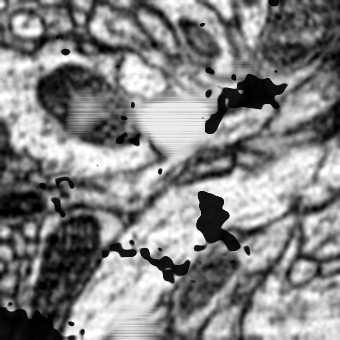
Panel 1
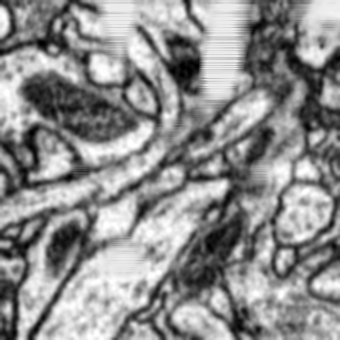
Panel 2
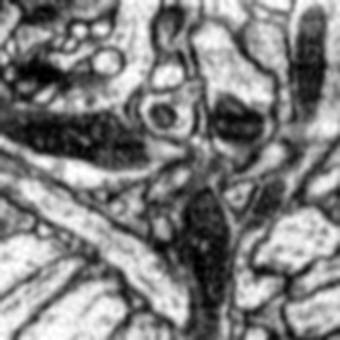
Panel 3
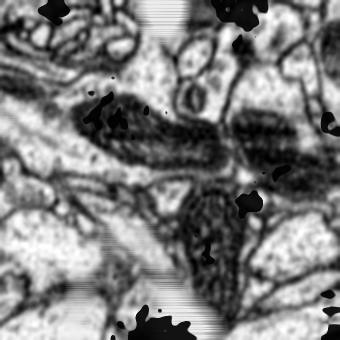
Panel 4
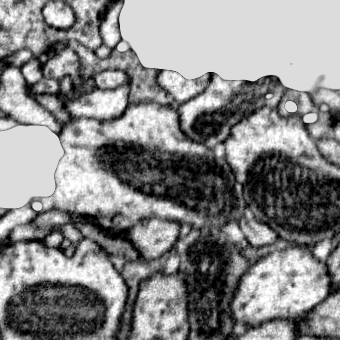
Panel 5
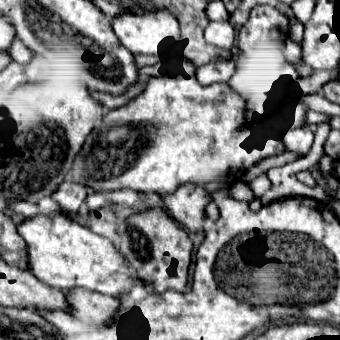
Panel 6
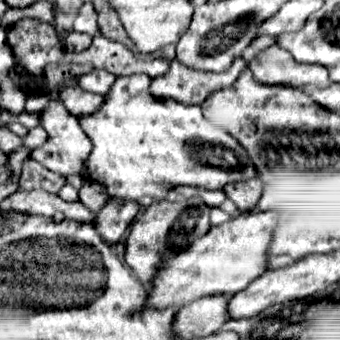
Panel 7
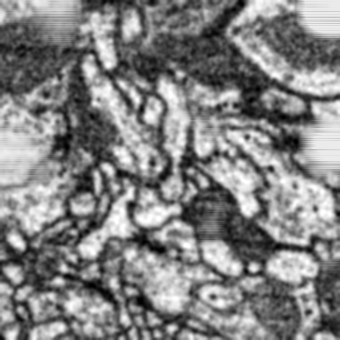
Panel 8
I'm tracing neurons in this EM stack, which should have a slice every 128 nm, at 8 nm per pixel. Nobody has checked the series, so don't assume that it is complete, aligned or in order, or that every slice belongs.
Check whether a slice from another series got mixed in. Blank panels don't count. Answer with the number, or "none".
8

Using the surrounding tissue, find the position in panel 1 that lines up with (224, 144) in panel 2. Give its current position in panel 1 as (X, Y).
(244, 157)

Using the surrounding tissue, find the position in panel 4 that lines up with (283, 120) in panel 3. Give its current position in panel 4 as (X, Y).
(301, 121)

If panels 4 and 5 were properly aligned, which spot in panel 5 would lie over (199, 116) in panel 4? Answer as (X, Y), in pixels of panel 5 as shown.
(193, 146)

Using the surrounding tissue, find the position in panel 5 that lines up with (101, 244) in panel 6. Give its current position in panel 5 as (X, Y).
(226, 288)

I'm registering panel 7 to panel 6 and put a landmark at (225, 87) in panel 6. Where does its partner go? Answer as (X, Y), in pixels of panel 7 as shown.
(79, 90)

